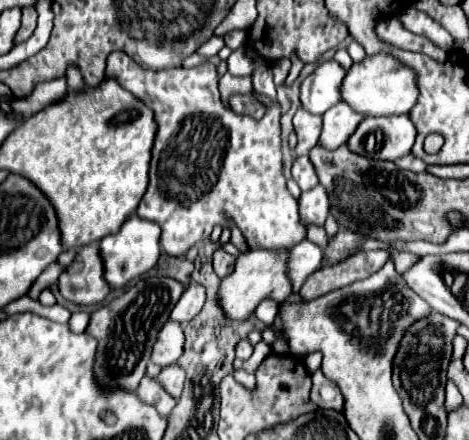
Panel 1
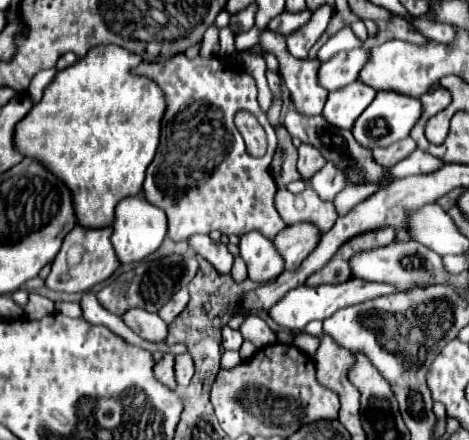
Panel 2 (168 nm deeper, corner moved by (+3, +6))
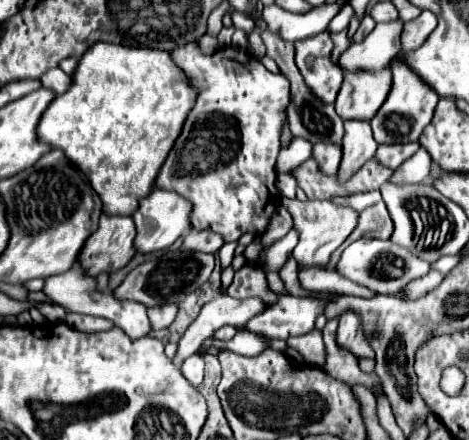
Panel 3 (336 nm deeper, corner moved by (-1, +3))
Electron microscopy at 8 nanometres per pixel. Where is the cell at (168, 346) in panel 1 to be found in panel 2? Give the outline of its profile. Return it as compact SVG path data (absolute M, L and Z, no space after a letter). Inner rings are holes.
M134 308L134 310L128 310L124 314L124 322L142 340L156 342L156 344L164 344L166 342L168 324L162 318L158 318L158 314L150 314L150 312L142 310L142 308Z

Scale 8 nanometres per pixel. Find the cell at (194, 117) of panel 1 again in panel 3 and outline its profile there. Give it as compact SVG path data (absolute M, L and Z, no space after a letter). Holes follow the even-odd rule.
M192 41L190 45L182 45L182 49L174 49L172 59L192 79L192 85L198 89L198 99L158 173L156 185L160 189L174 189L192 201L194 211L190 221L194 229L210 229L220 233L224 241L238 241L246 231L254 235L264 233L272 213L278 209L276 157L280 151L280 133L286 123L284 109L290 101L288 79L282 73L270 73L258 57L236 47L222 47L212 55L204 55L200 45Z

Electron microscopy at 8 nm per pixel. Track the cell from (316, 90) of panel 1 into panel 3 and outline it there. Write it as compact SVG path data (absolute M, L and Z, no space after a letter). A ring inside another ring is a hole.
M402 19L378 23L374 31L362 41L350 45L350 49L340 57L340 67L344 71L380 71L390 65L392 57L398 55L400 47L400 33L402 33Z

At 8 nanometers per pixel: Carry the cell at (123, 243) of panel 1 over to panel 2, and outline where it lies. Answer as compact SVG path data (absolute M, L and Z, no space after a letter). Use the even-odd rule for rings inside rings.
M142 194L124 198L122 202L118 202L110 240L120 264L132 264L132 262L144 260L146 256L150 256L160 248L164 238L166 238L166 214L160 208L146 202Z

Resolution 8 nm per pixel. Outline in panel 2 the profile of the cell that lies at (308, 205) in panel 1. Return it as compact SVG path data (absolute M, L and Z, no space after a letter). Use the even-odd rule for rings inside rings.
M328 162L318 174L310 178L310 186L320 198L332 200L346 186L346 176L342 170L338 170L334 164Z

